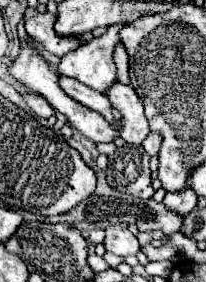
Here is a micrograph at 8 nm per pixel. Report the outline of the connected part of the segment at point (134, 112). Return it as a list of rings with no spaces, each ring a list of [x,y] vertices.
[[[120,82],[112,84],[106,92],[112,106],[122,114],[120,129],[114,128],[120,138],[128,144],[142,144],[144,138],[150,134],[148,120],[144,116],[144,106],[132,86],[124,86]]]

